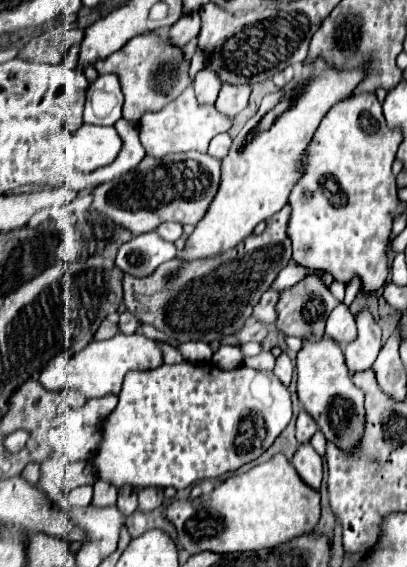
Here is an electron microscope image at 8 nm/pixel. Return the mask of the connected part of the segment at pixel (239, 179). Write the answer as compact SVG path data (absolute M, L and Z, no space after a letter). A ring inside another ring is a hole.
M316 58L314 62L306 62L290 84L274 94L264 96L258 112L246 122L246 126L234 138L228 156L222 160L220 192L216 194L216 200L212 202L212 208L208 208L204 220L196 224L186 242L186 248L180 252L184 260L198 260L234 248L240 240L252 234L258 222L268 220L274 212L286 206L294 184L300 180L306 150L310 140L314 138L318 124L334 104L352 96L354 88L364 80L364 74L364 70L338 72L322 58ZM284 96L290 98L292 106L284 114L280 114L268 130L254 132L264 114L270 112Z

